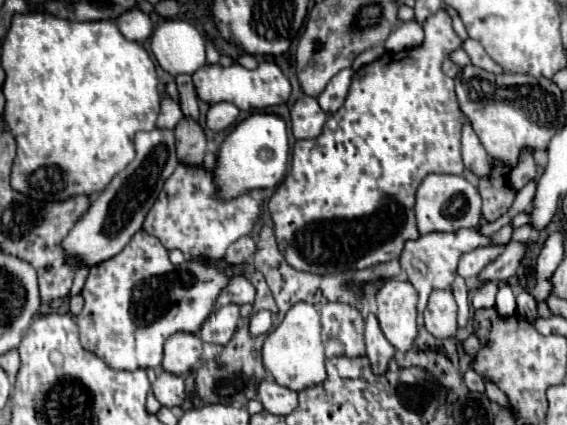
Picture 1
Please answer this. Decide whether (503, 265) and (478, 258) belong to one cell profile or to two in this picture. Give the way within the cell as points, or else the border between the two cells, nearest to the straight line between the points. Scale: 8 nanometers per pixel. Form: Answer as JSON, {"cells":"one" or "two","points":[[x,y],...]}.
{"cells":"two","points":[[474,281],[476,276],[490,262],[493,262],[504,253],[507,245]]}

